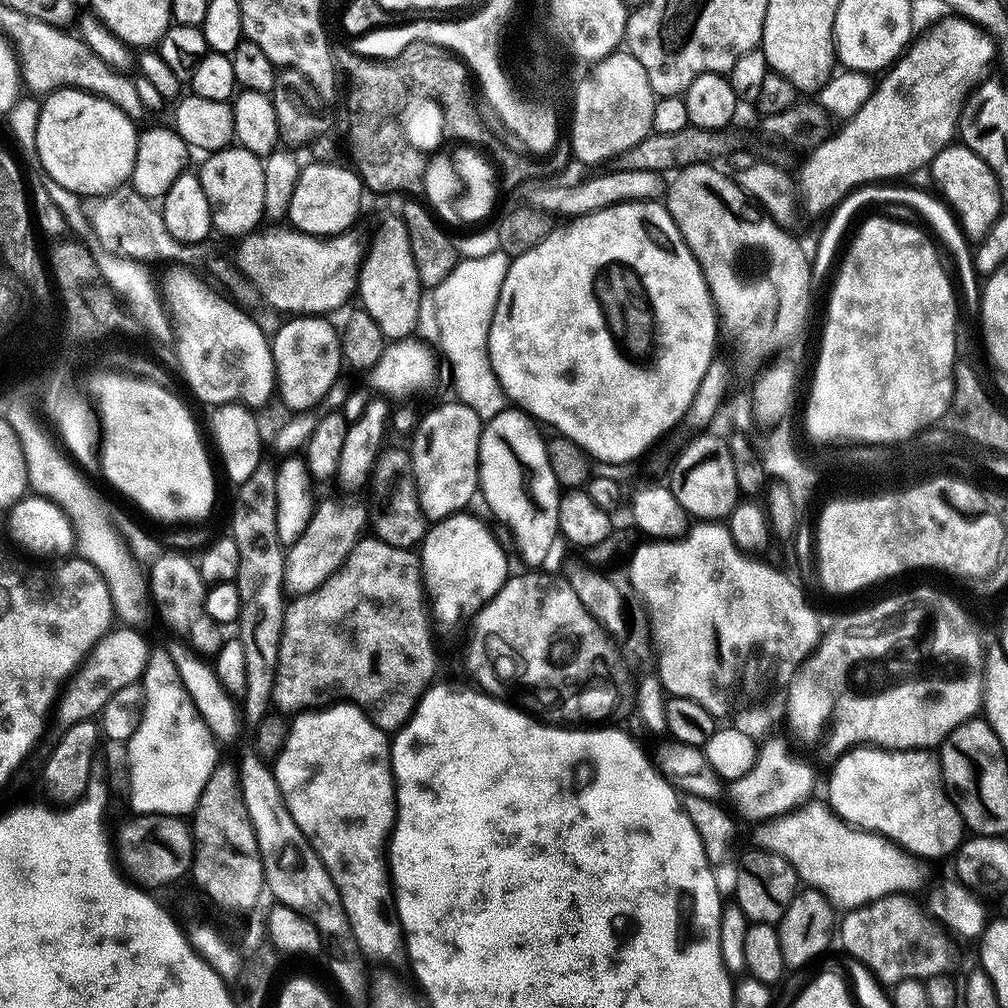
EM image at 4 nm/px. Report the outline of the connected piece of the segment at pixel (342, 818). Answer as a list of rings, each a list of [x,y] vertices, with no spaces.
[[[337,702],[327,706],[305,710],[293,715],[290,720],[288,737],[284,748],[274,760],[274,773],[277,784],[280,787],[282,798],[288,807],[290,814],[298,828],[308,839],[308,843],[315,850],[317,857],[324,864],[324,868],[333,879],[338,894],[341,895],[342,906],[345,908],[346,918],[349,920],[352,936],[357,946],[365,957],[369,956],[392,956],[402,948],[402,933],[400,920],[396,916],[396,897],[392,895],[392,882],[388,871],[385,848],[389,836],[392,834],[392,826],[396,823],[396,786],[392,779],[392,749],[390,747],[389,733],[384,732],[368,717],[368,713],[362,711],[358,705],[351,702]]]

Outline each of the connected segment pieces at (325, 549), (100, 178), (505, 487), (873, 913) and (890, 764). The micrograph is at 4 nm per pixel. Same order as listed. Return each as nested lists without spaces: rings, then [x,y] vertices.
[[[324,500],[315,505],[312,509],[312,517],[310,518],[310,522],[306,526],[306,530],[299,536],[292,545],[287,549],[286,555],[284,557],[284,587],[287,589],[289,593],[295,594],[296,596],[304,596],[307,592],[313,592],[318,586],[322,586],[322,582],[326,582],[326,578],[330,578],[332,575],[336,573],[338,569],[340,569],[344,563],[347,562],[349,554],[354,550],[355,546],[362,537],[365,535],[364,527],[370,524],[370,516],[368,520],[368,508],[363,504],[360,500]]]
[[[60,88],[43,97],[37,122],[42,172],[81,198],[104,197],[129,183],[134,170],[137,125],[109,100],[81,88]]]
[[[505,407],[494,418],[490,418],[480,430],[480,482],[479,491],[484,492],[484,500],[488,508],[512,531],[516,539],[516,548],[525,560],[525,565],[540,566],[552,552],[558,541],[558,506],[562,495],[554,478],[554,470],[550,470],[548,461],[548,445],[545,437],[540,437],[541,429],[537,427],[531,416],[515,407]]]
[[[905,895],[883,896],[881,900],[872,900],[861,908],[845,911],[839,917],[838,944],[849,952],[847,955],[851,959],[857,960],[859,964],[865,964],[881,985],[894,986],[905,978],[925,981],[930,976],[947,973],[948,963],[952,960],[951,954],[948,953],[947,938],[949,937],[939,927],[936,928],[908,901]]]
[[[856,746],[843,753],[839,759],[832,768],[832,777],[828,780],[826,800],[832,811],[845,823],[882,836],[908,855],[923,858],[925,861],[936,860],[939,856],[951,857],[960,847],[960,843],[966,838],[964,820],[948,797],[944,778],[940,775],[940,761],[931,751]]]

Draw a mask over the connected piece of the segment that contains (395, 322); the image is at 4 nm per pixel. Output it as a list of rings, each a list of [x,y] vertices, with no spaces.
[[[399,215],[384,216],[372,236],[372,241],[366,244],[366,255],[363,257],[358,277],[358,300],[360,296],[363,310],[368,312],[370,318],[377,323],[381,334],[393,342],[408,340],[413,335],[411,332],[415,330],[416,323],[420,320],[420,294],[422,294],[422,287],[418,270],[415,269],[414,255],[411,254],[407,226]]]

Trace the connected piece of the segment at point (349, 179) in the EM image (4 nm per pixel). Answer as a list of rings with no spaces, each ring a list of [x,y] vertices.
[[[320,158],[317,159],[317,164],[307,164],[305,163],[303,167],[300,169],[300,177],[298,178],[298,186],[294,186],[294,194],[290,194],[290,202],[288,203],[288,215],[286,217],[287,223],[291,225],[291,227],[295,228],[297,232],[305,232],[308,236],[323,236],[325,238],[330,236],[339,236],[341,234],[347,233],[349,231],[348,228],[352,223],[356,220],[356,215],[360,212],[360,199],[366,195],[366,189],[362,183],[362,176],[359,171],[351,172],[348,168],[343,168],[340,164],[332,164],[336,162],[329,162],[327,159]]]

